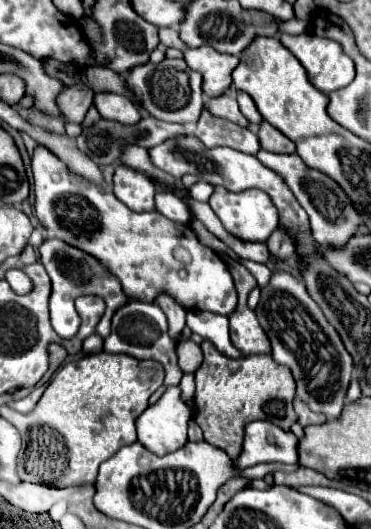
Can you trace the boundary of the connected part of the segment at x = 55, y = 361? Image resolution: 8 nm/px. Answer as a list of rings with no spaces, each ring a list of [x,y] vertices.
[[[51,344],[51,350],[49,350],[49,370],[47,370],[47,374],[43,376],[41,384],[45,384],[45,382],[51,378],[51,374],[63,364],[65,358],[67,358],[67,350],[61,348],[59,344]]]

